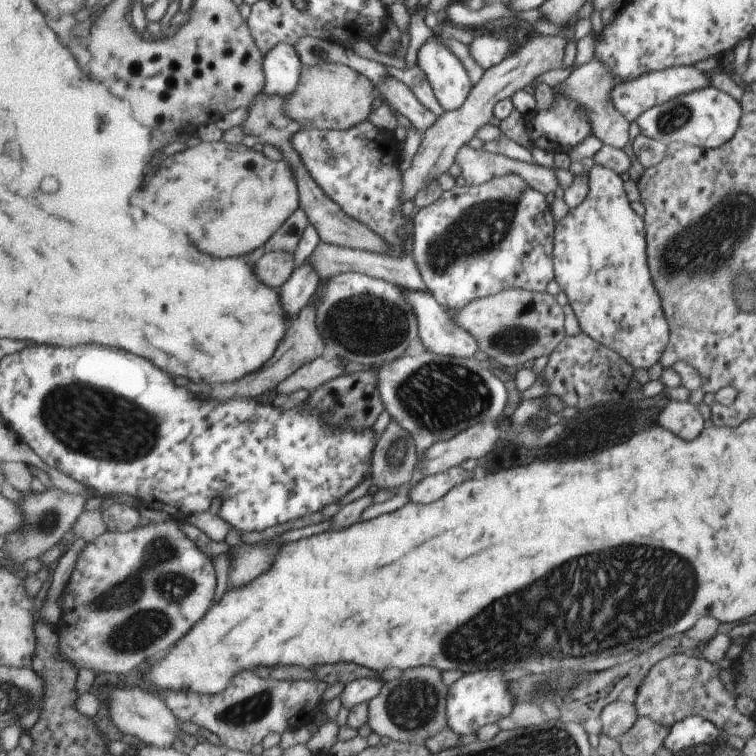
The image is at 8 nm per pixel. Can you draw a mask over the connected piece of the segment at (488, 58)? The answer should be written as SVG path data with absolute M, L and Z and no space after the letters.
M487 34L473 37L466 47L471 60L481 70L495 66L509 52L512 52L511 42L507 38L495 38L495 36Z

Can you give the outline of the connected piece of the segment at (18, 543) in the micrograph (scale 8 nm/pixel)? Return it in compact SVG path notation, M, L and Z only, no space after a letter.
M2 462L1 468L5 472L5 478L7 483L13 485L17 490L23 492L23 502L21 504L21 510L23 510L23 520L25 524L15 532L8 536L4 545L7 558L13 562L9 566L8 570L15 572L16 564L19 568L23 568L23 564L29 560L29 558L41 558L47 550L51 550L57 542L63 540L63 536L67 534L67 530L75 526L77 518L83 514L85 510L85 504L87 500L91 498L91 495L95 495L97 491L87 489L87 492L81 492L81 494L69 494L69 492L63 492L59 488L54 486L49 489L45 489L42 493L37 494L31 490L31 472L27 470L28 464L23 462Z

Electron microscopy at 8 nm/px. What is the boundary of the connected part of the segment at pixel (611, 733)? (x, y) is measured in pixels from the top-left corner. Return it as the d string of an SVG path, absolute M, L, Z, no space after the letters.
M613 701L606 704L601 710L599 722L603 734L609 738L618 739L621 734L625 734L636 722L637 714L635 706L631 703Z

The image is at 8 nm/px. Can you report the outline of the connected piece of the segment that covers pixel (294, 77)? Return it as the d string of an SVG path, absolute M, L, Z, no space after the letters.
M283 42L275 44L264 55L264 66L267 84L263 86L261 94L285 97L295 90L302 64L292 45Z

